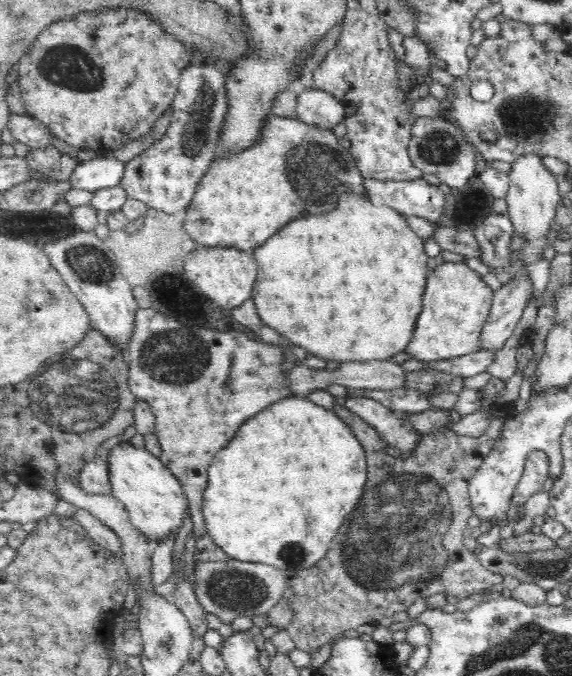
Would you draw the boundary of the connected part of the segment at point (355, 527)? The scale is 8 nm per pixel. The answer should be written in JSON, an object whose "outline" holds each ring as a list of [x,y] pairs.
{"outline":[[[512,409],[500,416],[500,424],[496,420],[496,438],[484,438],[484,454],[480,454],[482,442],[478,442],[478,438],[458,435],[450,426],[446,426],[441,432],[424,434],[412,456],[406,459],[395,458],[385,450],[372,451],[365,455],[366,486],[358,504],[354,506],[354,510],[350,510],[350,516],[342,520],[342,528],[334,536],[334,544],[330,544],[328,556],[310,568],[283,571],[287,584],[283,598],[287,600],[291,612],[294,612],[294,618],[285,630],[298,651],[312,654],[334,641],[338,634],[348,630],[370,629],[385,617],[391,618],[396,612],[406,612],[418,598],[446,594],[466,599],[503,581],[502,576],[481,565],[478,554],[466,548],[462,536],[464,530],[469,528],[468,518],[473,515],[469,495],[470,480],[482,466],[494,444],[502,438],[507,418],[514,414]]]}

